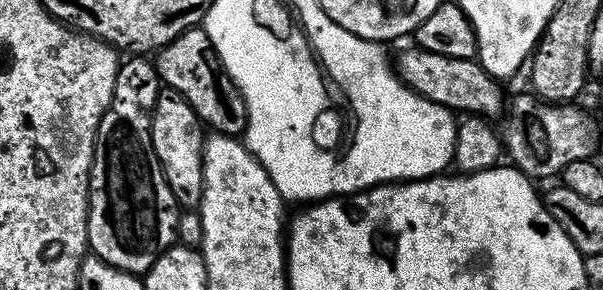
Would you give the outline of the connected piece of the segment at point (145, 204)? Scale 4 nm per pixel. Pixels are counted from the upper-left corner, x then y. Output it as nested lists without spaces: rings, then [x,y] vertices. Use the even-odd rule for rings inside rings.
[[[134,54],[118,65],[114,100],[98,127],[90,171],[88,210],[89,251],[125,272],[145,274],[160,253],[179,239],[180,209],[152,150],[150,118],[158,97],[157,67],[145,55]]]

